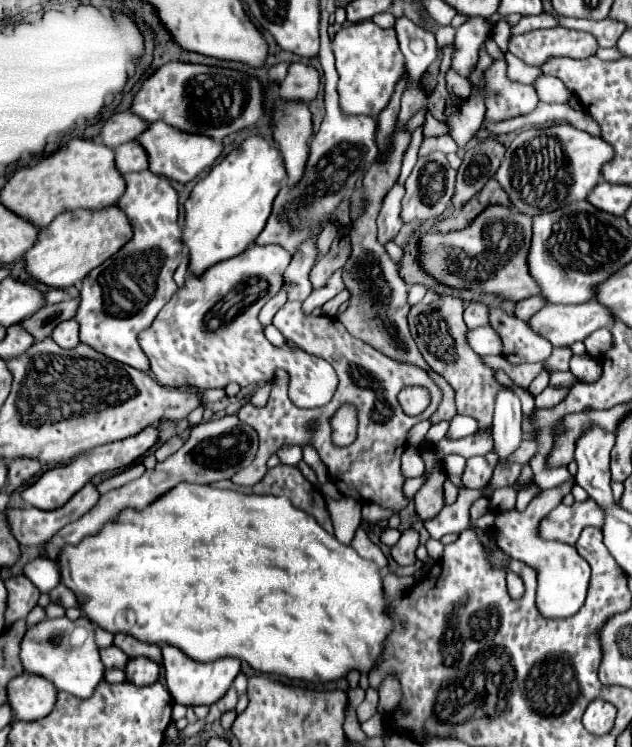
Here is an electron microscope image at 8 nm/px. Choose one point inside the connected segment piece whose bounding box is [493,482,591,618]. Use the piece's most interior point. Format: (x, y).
(563, 575)

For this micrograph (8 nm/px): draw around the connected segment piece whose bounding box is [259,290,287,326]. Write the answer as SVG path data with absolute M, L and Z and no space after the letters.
M281 290L279 296L271 298L271 300L263 306L263 310L261 310L261 314L259 314L259 322L261 322L263 326L269 326L271 320L273 320L273 316L275 316L275 312L277 312L285 302L287 302L287 296L285 296L285 290Z

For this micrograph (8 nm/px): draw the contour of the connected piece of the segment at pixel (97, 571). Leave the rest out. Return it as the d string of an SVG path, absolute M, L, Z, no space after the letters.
M191 482L177 484L173 490L169 490L165 496L159 496L153 504L149 504L145 510L123 510L119 516L111 522L107 522L99 534L85 536L77 546L67 544L59 556L59 570L61 570L61 584L65 584L79 602L79 610L99 628L107 632L123 632L131 634L143 642L149 644L171 644L175 648L181 648L191 660L199 662L211 662L225 656L233 656L239 660L245 660L251 668L257 672L269 672L279 674L287 678L297 678L305 682L329 682L345 676L351 668L357 668L359 672L369 672L375 664L385 636L395 628L395 622L385 616L387 600L383 598L381 588L381 576L379 568L363 560L351 546L341 544L335 536L327 534L313 516L307 512L295 508L289 498L283 496L259 496L259 494L243 494L235 490L219 490L211 486L199 486Z

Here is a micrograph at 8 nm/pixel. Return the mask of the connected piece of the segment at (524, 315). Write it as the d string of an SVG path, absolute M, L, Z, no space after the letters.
M533 296L533 298L527 298L523 302L517 302L517 308L515 308L515 316L519 316L521 320L529 320L535 312L539 312L539 308L547 306L547 300L543 300L543 296Z

